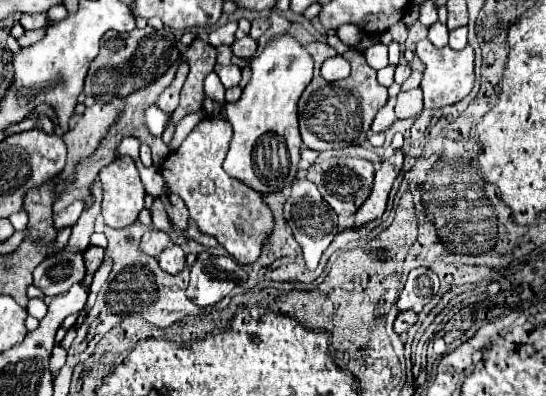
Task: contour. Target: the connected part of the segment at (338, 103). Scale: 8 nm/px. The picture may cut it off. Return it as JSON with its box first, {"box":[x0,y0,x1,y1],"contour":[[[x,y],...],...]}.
{"box":[298,42,388,150],"contour":[[[310,42],[308,52],[314,58],[314,80],[302,92],[298,102],[300,134],[302,142],[310,150],[330,150],[346,144],[364,144],[370,132],[370,124],[378,110],[386,104],[388,92],[376,82],[376,70],[368,66],[366,58],[358,50],[346,50],[344,58],[352,64],[352,72],[346,80],[326,82],[320,74],[320,66],[326,58],[336,56],[336,50],[326,42]]]}

